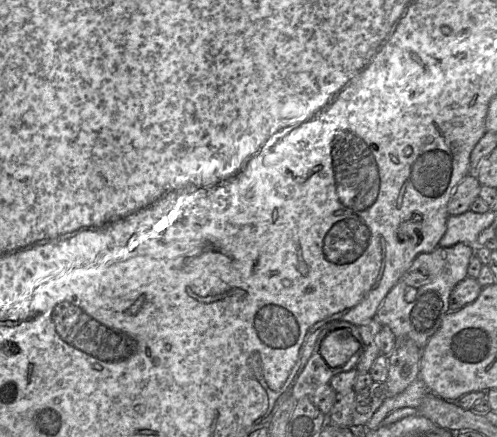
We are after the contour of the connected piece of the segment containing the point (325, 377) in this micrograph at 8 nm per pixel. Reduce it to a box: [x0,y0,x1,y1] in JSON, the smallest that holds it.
[290,327,362,401]

